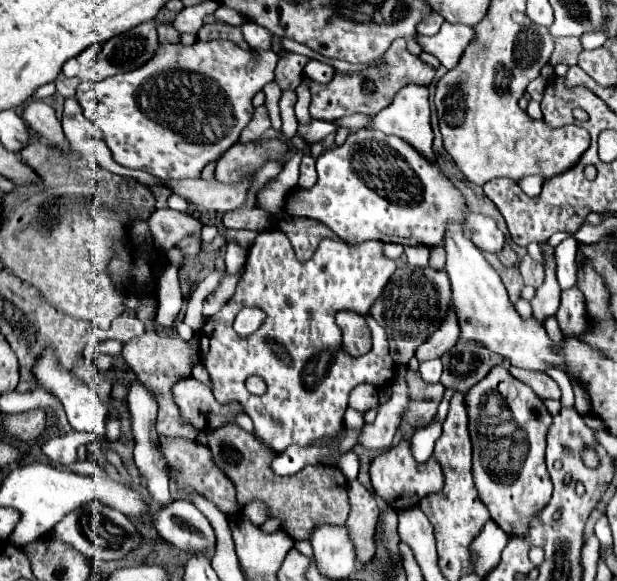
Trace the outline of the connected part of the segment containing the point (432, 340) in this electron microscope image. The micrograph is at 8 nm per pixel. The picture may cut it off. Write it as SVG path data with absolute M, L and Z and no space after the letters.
M450 312L446 316L446 322L442 322L444 326L440 330L436 330L418 350L416 350L416 358L418 362L424 360L432 360L432 358L440 358L446 350L450 350L456 342L458 342L458 322L454 318L454 312Z

